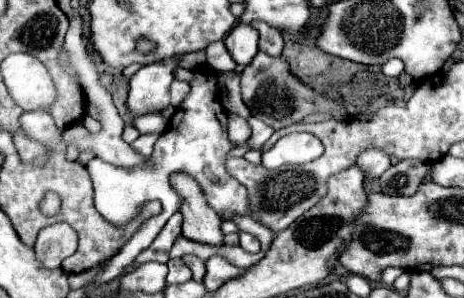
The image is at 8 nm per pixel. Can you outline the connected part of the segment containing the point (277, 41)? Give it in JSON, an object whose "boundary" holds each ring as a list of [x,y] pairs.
{"boundary":[[[253,21],[253,27],[259,31],[259,51],[265,51],[267,55],[281,55],[281,49],[283,49],[283,35],[273,27],[269,27],[267,23],[263,21]]]}

